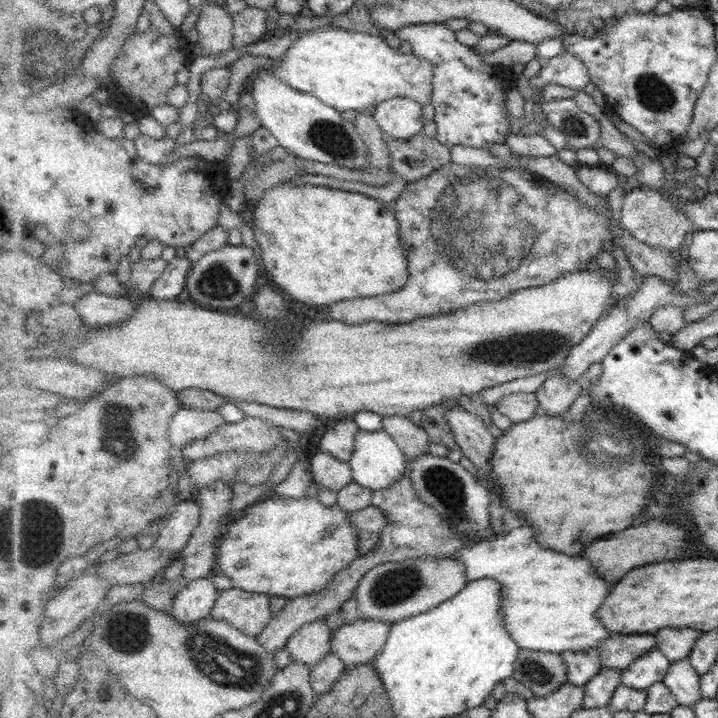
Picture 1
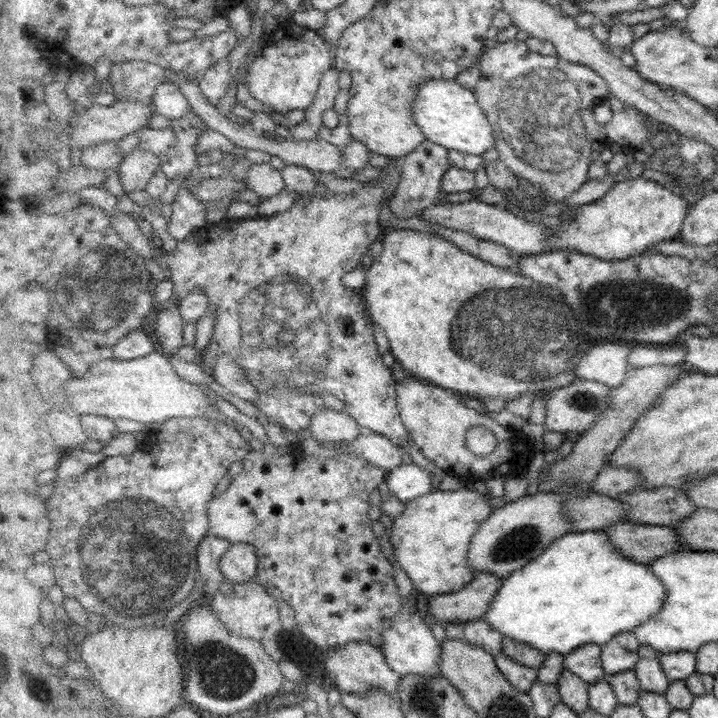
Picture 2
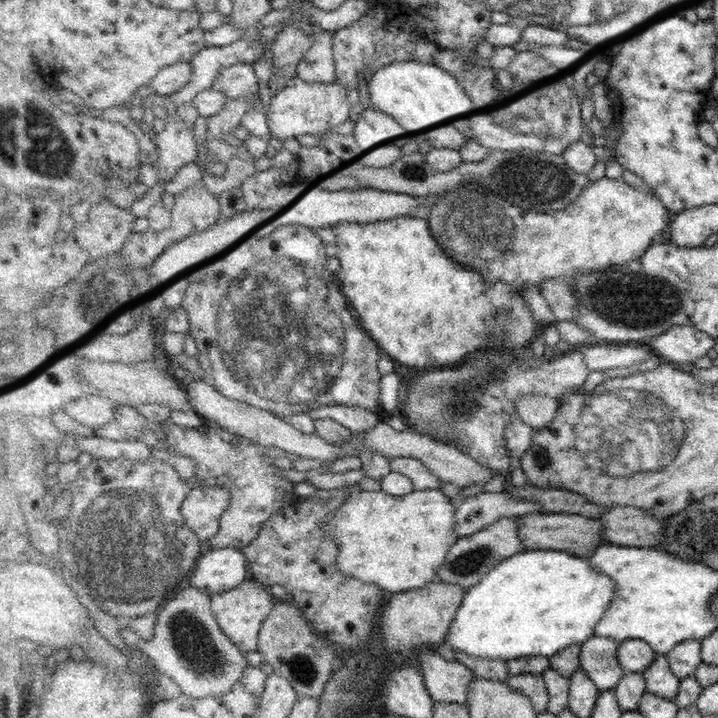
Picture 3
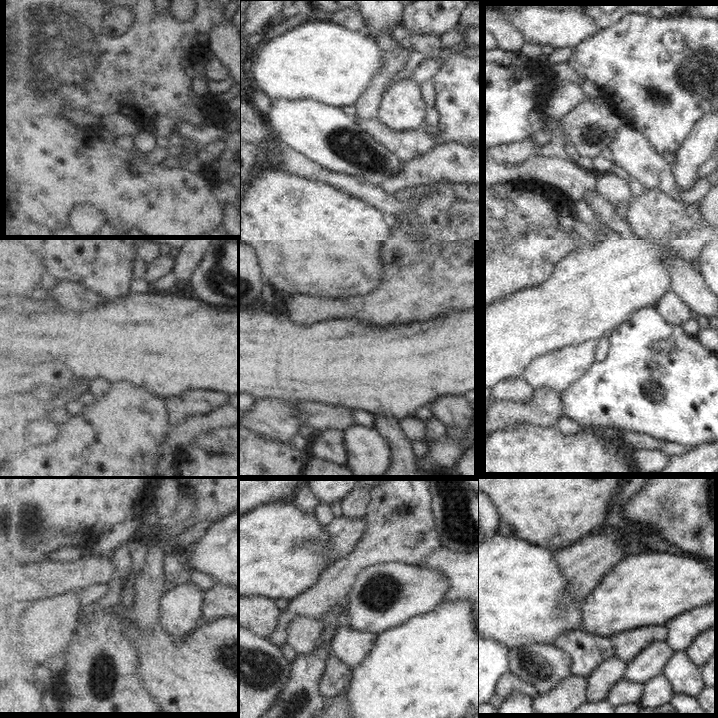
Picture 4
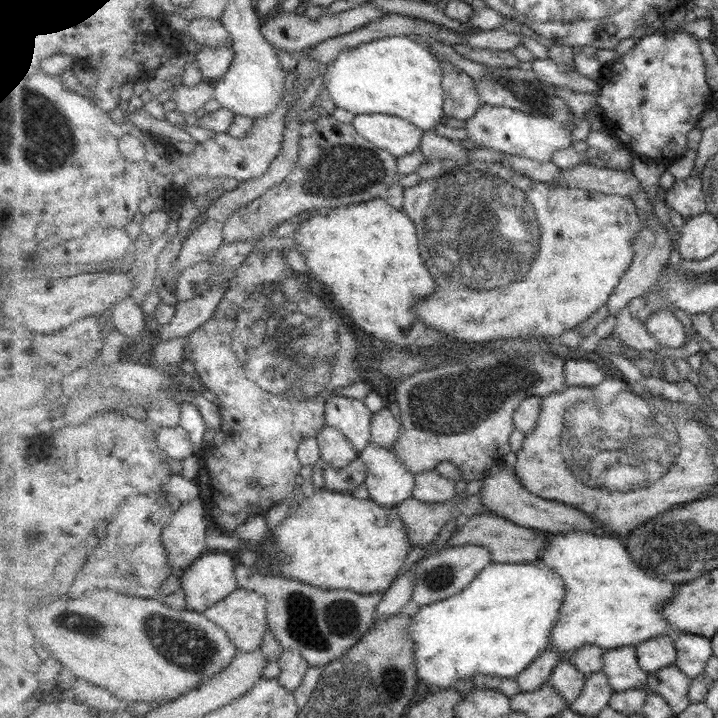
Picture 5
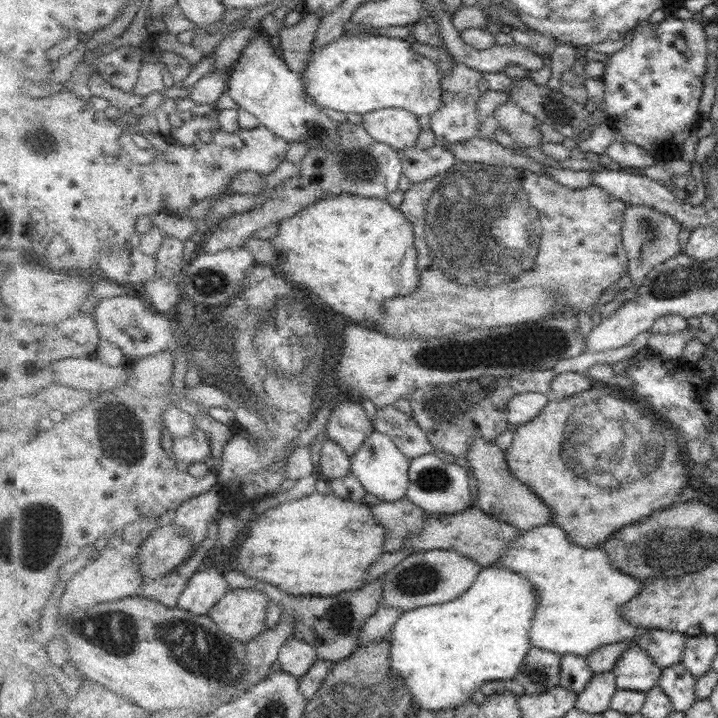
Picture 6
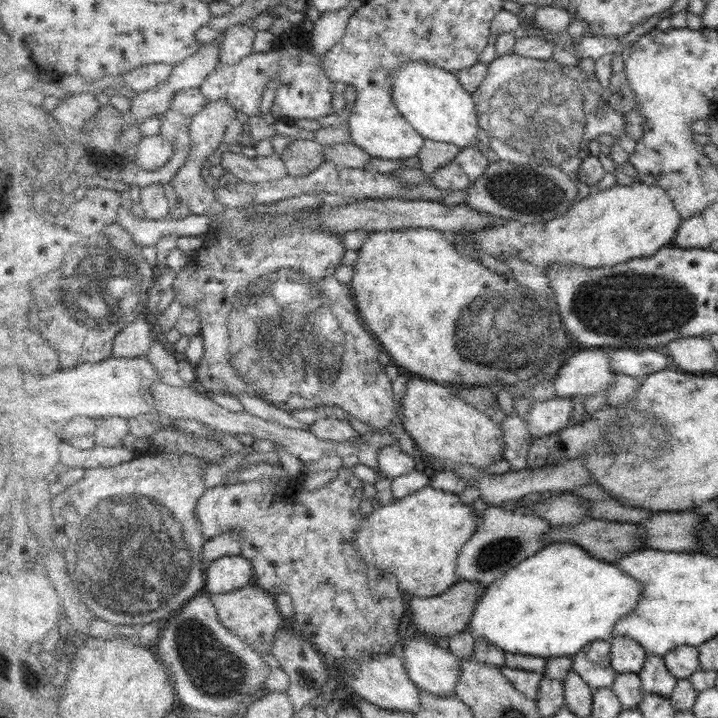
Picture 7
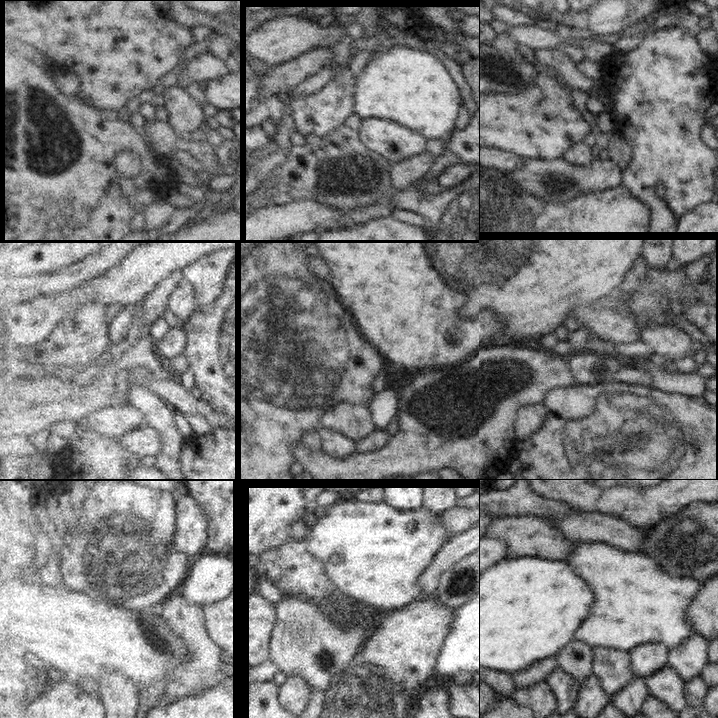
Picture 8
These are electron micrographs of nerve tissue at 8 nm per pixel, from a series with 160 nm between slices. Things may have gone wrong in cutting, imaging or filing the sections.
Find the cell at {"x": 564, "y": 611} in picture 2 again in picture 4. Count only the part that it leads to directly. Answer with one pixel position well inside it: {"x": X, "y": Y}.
{"x": 435, "y": 672}

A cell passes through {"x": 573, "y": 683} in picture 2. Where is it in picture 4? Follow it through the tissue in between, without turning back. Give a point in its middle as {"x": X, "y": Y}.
{"x": 611, "y": 672}

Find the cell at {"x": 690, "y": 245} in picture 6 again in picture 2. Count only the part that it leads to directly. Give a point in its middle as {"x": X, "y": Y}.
{"x": 709, "y": 220}

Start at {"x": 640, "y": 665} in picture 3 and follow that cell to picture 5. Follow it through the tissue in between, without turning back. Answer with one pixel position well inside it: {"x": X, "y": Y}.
{"x": 660, "y": 653}

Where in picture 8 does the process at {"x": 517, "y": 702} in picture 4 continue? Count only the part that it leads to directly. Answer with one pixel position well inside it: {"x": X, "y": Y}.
{"x": 474, "y": 702}

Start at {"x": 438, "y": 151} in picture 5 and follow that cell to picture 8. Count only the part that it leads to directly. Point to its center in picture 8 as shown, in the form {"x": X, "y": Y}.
{"x": 405, "y": 173}

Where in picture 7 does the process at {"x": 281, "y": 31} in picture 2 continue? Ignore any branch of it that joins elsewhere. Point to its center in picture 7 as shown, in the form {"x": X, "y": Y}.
{"x": 306, "y": 92}

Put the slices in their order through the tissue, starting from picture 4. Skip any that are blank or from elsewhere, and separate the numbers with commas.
4, 1, 6, 5, 8, 3, 7, 2

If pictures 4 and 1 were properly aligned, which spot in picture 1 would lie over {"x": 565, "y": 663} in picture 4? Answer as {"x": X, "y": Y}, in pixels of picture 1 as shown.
{"x": 569, "y": 669}

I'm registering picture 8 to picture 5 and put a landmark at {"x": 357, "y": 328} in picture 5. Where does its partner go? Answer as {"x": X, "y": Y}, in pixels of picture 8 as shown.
{"x": 358, "y": 332}

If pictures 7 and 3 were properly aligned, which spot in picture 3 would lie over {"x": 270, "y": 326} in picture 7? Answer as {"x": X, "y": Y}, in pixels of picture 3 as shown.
{"x": 266, "y": 318}

